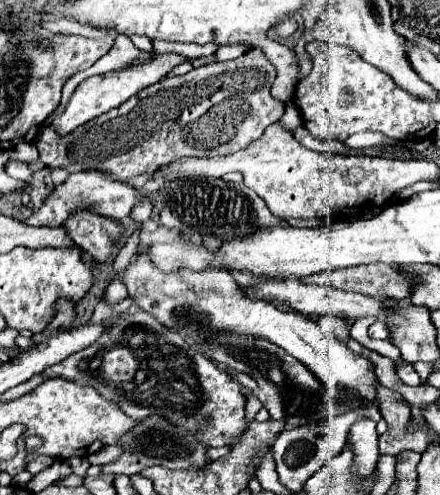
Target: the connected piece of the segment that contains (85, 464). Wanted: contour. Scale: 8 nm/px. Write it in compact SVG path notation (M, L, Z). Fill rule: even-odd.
M72 457L68 459L72 472L76 475L84 477L86 470L88 470L90 463L87 457Z

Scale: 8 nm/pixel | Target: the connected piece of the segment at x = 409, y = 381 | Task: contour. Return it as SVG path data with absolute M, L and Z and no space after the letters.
M406 363L402 365L411 365L411 366L400 366L396 370L398 377L402 380L403 383L409 386L417 386L421 384L421 379L417 372L414 370L411 363Z

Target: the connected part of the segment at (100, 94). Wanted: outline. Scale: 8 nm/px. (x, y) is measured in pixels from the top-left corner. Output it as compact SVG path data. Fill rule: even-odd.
M152 52L152 56L154 56L154 58L148 60L148 62L144 62L144 64L138 64L138 66L132 66L132 68L124 68L124 70L118 70L118 72L108 72L108 74L104 74L104 76L92 76L92 78L82 80L82 82L76 86L76 90L72 92L66 108L64 108L60 114L52 116L46 126L52 128L58 136L66 136L66 134L70 134L74 128L78 128L78 126L82 126L82 124L98 118L100 114L108 112L108 110L112 110L112 108L116 108L116 106L120 106L120 104L126 102L132 94L136 94L136 90L142 90L142 88L158 82L158 80L164 78L176 64L180 64L180 62L186 60L186 58L180 56L180 54L158 54L158 56L156 56L156 52Z

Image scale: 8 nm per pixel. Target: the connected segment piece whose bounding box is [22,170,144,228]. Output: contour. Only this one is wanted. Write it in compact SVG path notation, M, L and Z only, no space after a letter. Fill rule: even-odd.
M84 170L84 172L78 172L78 174L70 174L66 178L64 184L56 186L54 192L44 200L42 208L38 212L34 212L30 218L22 220L24 224L30 224L30 226L50 226L50 228L58 228L62 226L74 212L78 212L80 208L86 208L86 210L92 210L104 218L112 218L116 222L124 220L130 210L142 202L144 198L138 194L136 188L128 186L126 182L112 182L112 178L104 172L96 172L96 170Z

